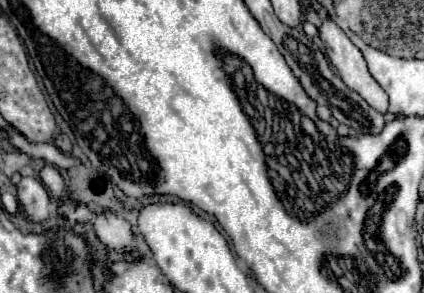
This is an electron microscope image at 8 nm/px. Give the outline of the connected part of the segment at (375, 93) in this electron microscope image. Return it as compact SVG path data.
M329 16L323 18L319 32L321 32L319 34L321 42L325 40L325 54L331 60L331 64L337 68L341 80L351 90L355 90L369 106L385 114L387 104L389 104L387 94L369 74L359 48L347 38L347 34Z

